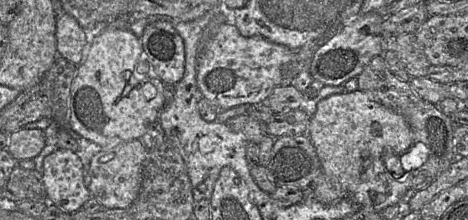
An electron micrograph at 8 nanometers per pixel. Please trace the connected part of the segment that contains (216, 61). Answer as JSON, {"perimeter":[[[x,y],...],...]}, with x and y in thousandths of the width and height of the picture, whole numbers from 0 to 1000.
{"perimeter":[[[481,105],[423,245],[419,373],[429,441],[468,500],[562,468],[588,400],[607,377],[609,309],[630,236],[560,164],[521,168],[502,109]]]}

